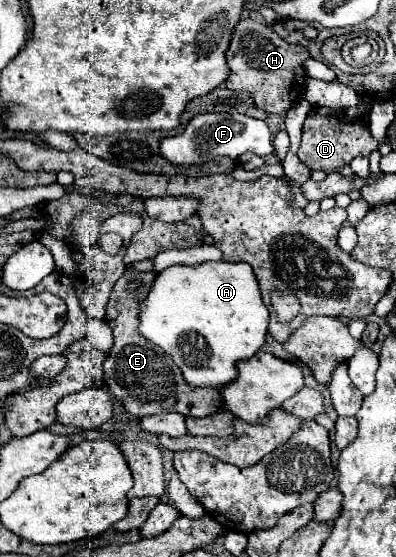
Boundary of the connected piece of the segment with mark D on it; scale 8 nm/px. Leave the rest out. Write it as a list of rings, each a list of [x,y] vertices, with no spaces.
[[[314,106],[308,112],[308,118],[302,126],[302,144],[298,150],[298,158],[310,168],[310,170],[324,170],[324,172],[336,172],[344,166],[348,166],[356,156],[370,156],[380,144],[372,138],[366,120],[352,120],[346,114],[332,110],[332,108],[318,108]]]

